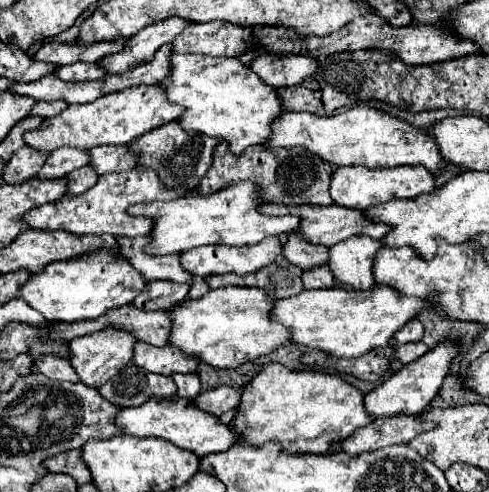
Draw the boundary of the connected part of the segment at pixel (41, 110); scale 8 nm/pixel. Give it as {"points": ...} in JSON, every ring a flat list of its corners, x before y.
{"points":[[38,101,38,103,32,107,30,115,36,115,36,117,42,117,42,119,48,119,48,117,58,115,58,113,64,111,66,107,68,107,68,105,66,105,64,101,50,101,50,103,46,103,46,101]]}

